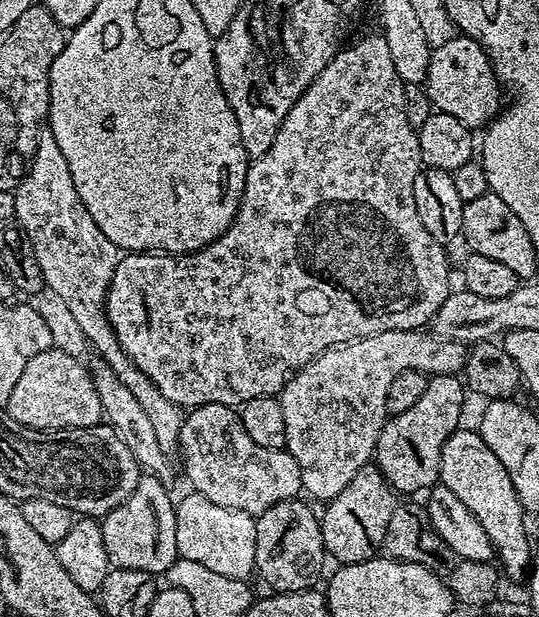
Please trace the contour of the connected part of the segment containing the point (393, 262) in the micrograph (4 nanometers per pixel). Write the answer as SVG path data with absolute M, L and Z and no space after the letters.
M382 35L363 37L351 46L340 48L317 79L293 103L289 115L281 123L273 139L273 147L265 155L254 158L248 164L245 187L235 212L233 223L213 243L196 253L150 253L128 252L120 256L113 271L113 279L107 292L107 318L125 351L125 355L173 404L190 411L196 405L221 403L242 407L249 399L274 397L285 387L285 383L299 369L333 345L355 341L381 331L394 329L422 330L430 326L441 303L453 292L453 284L447 278L447 249L445 245L429 235L417 215L417 203L413 203L413 179L417 179L421 168L419 135L417 129L406 119L406 97L403 80L393 67L389 55L389 43Z

